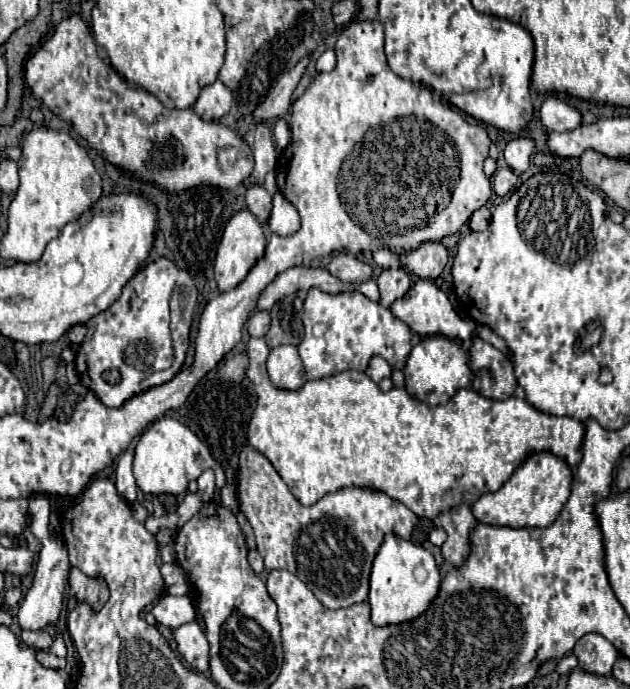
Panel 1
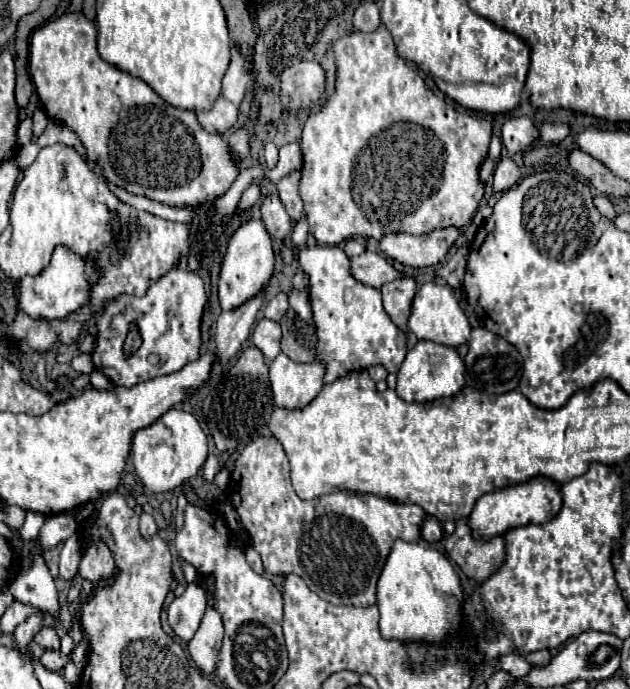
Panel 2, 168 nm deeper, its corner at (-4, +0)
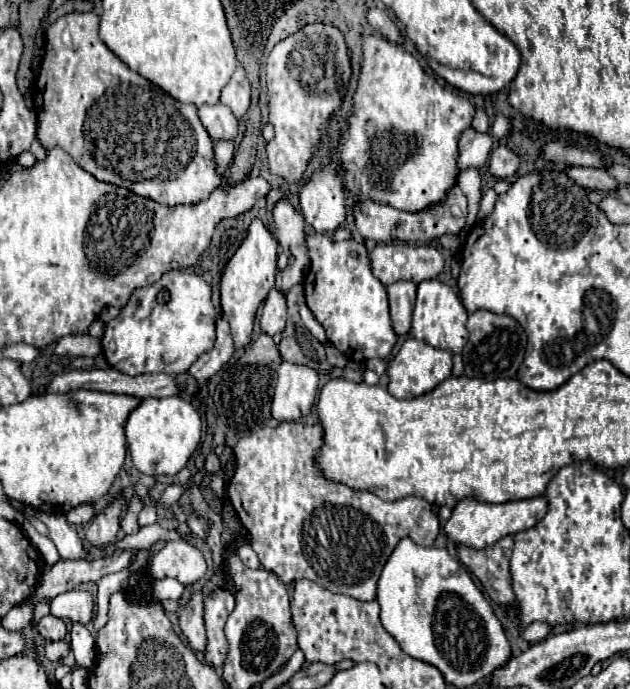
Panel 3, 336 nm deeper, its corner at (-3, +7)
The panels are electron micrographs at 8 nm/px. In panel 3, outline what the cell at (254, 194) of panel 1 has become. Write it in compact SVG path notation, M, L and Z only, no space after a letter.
M279 200L273 206L273 222L275 222L275 238L281 250L289 256L287 268L277 272L275 290L287 294L295 284L303 282L309 270L309 258L305 246L305 220L301 212L297 212L287 200Z

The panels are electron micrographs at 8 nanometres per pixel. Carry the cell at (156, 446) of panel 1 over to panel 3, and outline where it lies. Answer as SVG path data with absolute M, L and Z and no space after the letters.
M181 396L169 398L143 398L141 404L131 412L125 424L125 436L133 466L147 476L175 476L183 470L201 442L201 416L191 402Z

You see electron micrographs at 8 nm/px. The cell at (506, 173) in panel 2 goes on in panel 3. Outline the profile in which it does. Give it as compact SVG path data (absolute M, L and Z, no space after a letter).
M505 144L497 146L491 156L489 156L489 172L495 178L509 178L519 170L519 156L515 152L511 152Z

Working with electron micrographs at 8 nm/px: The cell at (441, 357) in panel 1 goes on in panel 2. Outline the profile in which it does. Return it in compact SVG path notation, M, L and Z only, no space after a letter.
M418 341L406 355L400 371L398 371L398 387L396 393L404 401L434 401L440 397L452 397L464 387L464 363L456 349L438 345L434 341Z

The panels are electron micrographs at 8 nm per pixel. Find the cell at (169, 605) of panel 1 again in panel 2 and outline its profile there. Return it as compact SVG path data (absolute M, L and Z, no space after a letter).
M190 583L184 591L184 595L176 597L172 601L172 605L168 607L168 621L170 627L174 629L174 633L182 639L182 641L190 641L196 633L196 629L200 627L200 621L204 617L208 605L208 595L200 585Z

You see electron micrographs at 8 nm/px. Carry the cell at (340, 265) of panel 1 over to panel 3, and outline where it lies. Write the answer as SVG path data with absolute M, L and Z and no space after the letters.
M375 244L369 250L371 270L379 282L393 284L397 280L413 280L423 282L435 278L443 270L443 256L433 246L407 246L407 244Z

